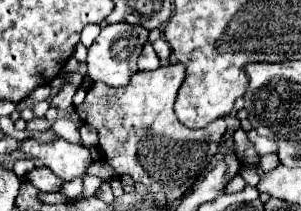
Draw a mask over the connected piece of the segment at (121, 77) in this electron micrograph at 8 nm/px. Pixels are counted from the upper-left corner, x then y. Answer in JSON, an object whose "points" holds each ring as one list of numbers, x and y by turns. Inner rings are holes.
{"points":[[116,23,106,25,96,41,88,49,88,75,92,81,102,81,110,87,126,87,130,77,138,71,136,59,142,53,142,47,148,41,148,29,142,25,130,25,130,23]]}

